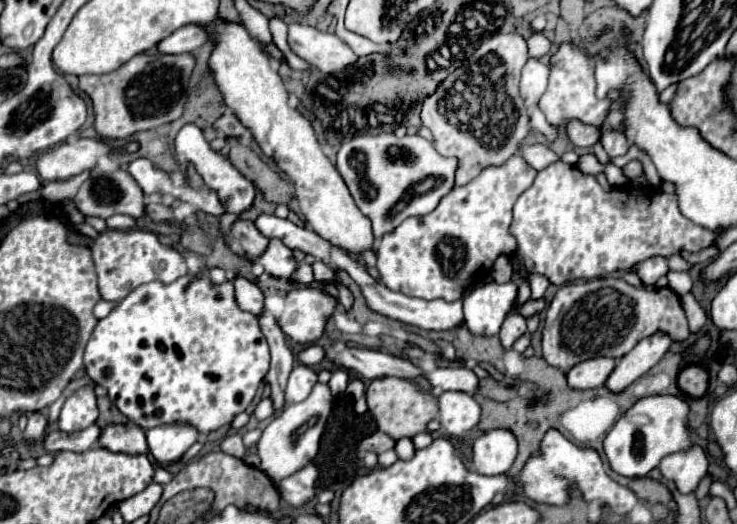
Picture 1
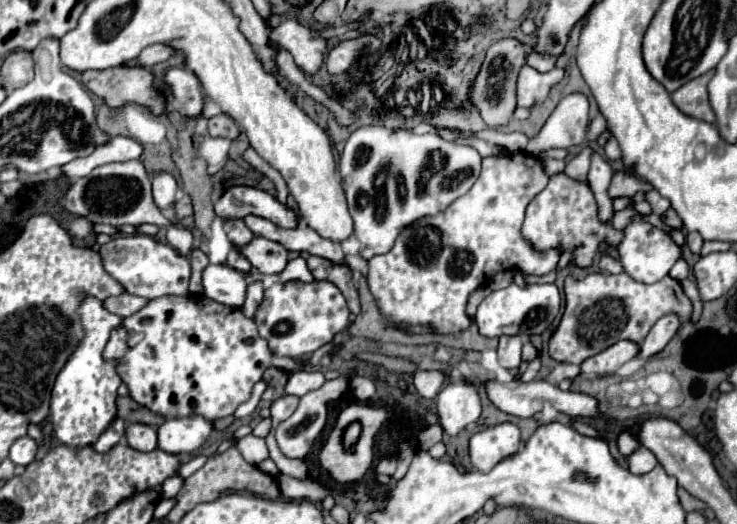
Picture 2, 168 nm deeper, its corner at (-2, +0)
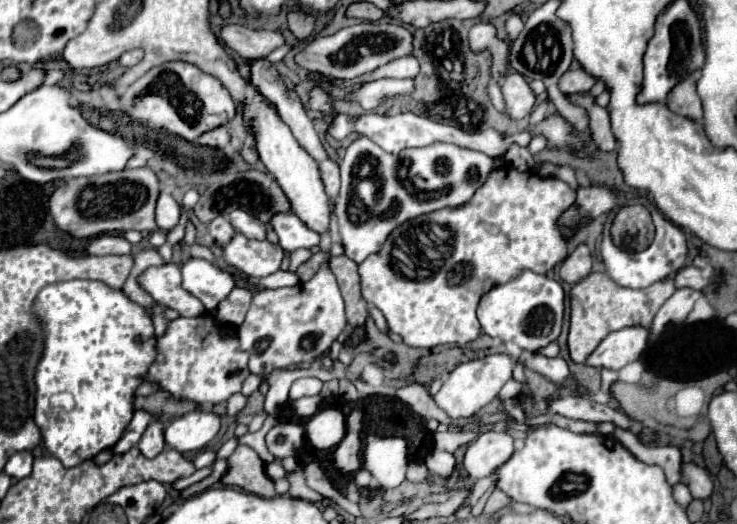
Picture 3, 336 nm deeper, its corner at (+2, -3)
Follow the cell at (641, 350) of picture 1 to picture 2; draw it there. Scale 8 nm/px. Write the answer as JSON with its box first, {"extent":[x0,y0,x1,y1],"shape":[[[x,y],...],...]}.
{"extent":[638,315,680,359],"shape":[[[666,315],[666,317],[658,319],[656,325],[650,329],[648,337],[644,339],[644,343],[640,345],[638,357],[640,359],[650,359],[652,355],[660,353],[670,343],[670,339],[676,335],[678,327],[680,327],[680,321],[678,321],[676,315]]]}

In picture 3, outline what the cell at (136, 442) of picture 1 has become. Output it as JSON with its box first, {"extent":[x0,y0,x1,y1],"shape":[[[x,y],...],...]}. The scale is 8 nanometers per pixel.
{"extent":[138,418,166,458],"shape":[[[154,418],[150,422],[150,426],[146,428],[138,448],[146,458],[154,458],[164,450],[166,442],[164,442],[164,422],[160,418]]]}

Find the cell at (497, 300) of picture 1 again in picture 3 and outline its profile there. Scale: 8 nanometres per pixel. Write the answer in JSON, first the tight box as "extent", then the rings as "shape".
{"extent":[478,270,564,352],"shape":[[[524,270],[516,278],[492,288],[486,296],[482,296],[478,320],[484,334],[500,338],[502,342],[514,342],[522,350],[536,352],[554,342],[562,332],[564,288],[554,278]]]}

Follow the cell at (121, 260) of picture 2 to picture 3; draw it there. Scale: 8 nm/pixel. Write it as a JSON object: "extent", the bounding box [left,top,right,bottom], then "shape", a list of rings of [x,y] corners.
{"extent":[140,264,206,318],"shape":[[[166,264],[158,268],[148,268],[140,282],[144,290],[162,306],[178,310],[186,318],[196,318],[206,312],[204,304],[182,288],[180,268],[176,264]]]}

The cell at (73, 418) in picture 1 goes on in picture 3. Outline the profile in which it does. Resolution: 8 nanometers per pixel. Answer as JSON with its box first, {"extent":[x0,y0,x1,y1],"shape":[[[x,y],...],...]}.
{"extent":[32,280,158,468],"shape":[[[68,280],[44,286],[32,304],[32,314],[44,332],[44,350],[34,370],[34,422],[50,456],[72,468],[112,448],[128,428],[134,416],[134,392],[158,356],[152,316],[122,290],[98,280]]]}

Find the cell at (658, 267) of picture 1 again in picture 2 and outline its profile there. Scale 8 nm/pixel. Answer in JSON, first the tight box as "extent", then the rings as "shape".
{"extent":[618,219,680,283],"shape":[[[634,219],[626,229],[624,229],[624,239],[618,245],[620,253],[620,263],[624,265],[626,273],[634,277],[636,281],[642,283],[656,283],[662,277],[668,275],[672,265],[680,259],[680,247],[660,229],[652,227],[650,223],[644,223],[640,219]]]}

